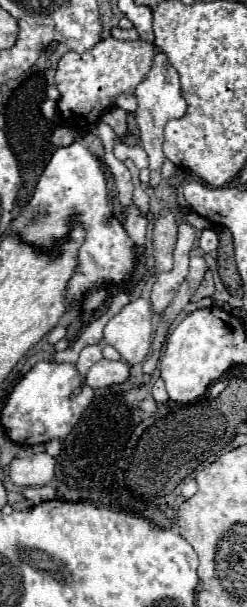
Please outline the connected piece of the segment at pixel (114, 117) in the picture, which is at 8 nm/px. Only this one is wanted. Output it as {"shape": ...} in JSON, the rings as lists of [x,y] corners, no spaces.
{"shape":[[[114,107],[114,109],[106,111],[102,115],[102,121],[112,127],[112,131],[116,133],[118,139],[122,139],[126,135],[126,111],[122,111],[120,107]]]}

